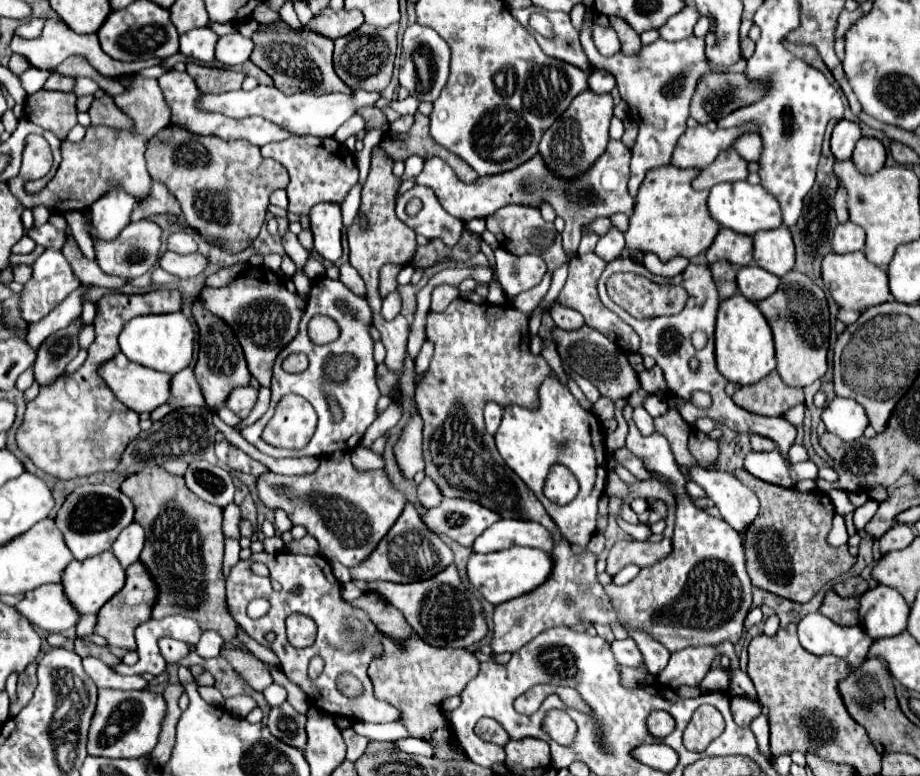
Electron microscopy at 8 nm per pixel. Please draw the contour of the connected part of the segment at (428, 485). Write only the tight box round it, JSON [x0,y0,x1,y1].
[418,477,444,507]

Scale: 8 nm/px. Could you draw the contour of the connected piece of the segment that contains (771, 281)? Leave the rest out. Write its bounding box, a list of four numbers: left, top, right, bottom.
[738,265,780,301]

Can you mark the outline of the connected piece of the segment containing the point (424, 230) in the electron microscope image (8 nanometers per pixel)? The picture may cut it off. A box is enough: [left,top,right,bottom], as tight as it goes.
[396,185,464,247]

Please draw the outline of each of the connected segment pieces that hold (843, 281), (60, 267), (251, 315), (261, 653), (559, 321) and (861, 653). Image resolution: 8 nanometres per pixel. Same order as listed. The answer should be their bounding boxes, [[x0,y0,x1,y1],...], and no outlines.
[[822,251,890,325],[20,247,80,321],[200,267,304,387],[238,629,280,667],[550,305,584,331],[798,611,872,669]]

